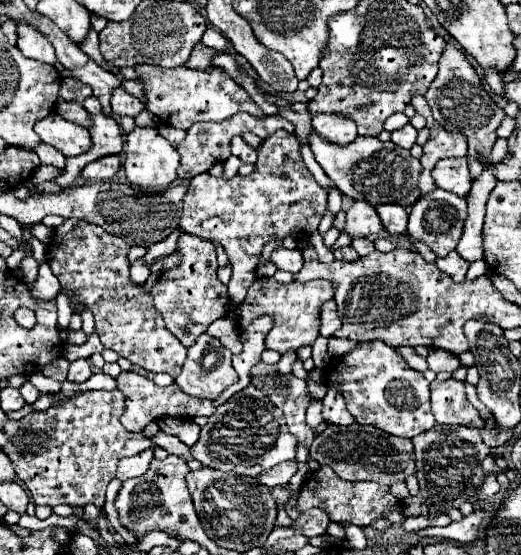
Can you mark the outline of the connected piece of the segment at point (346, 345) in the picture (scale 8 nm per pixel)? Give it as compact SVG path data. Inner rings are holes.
M330 337L328 341L328 353L332 357L343 356L344 354L352 351L357 346L357 343L351 340Z

